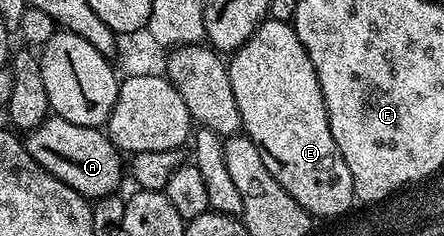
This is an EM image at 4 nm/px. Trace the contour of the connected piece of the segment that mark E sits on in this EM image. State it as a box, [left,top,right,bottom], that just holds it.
[227,19,353,217]

